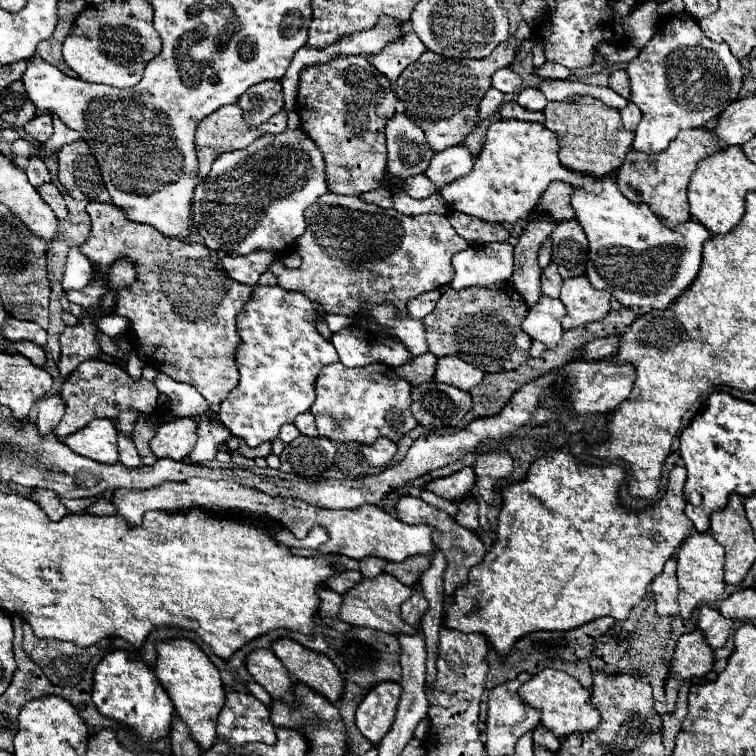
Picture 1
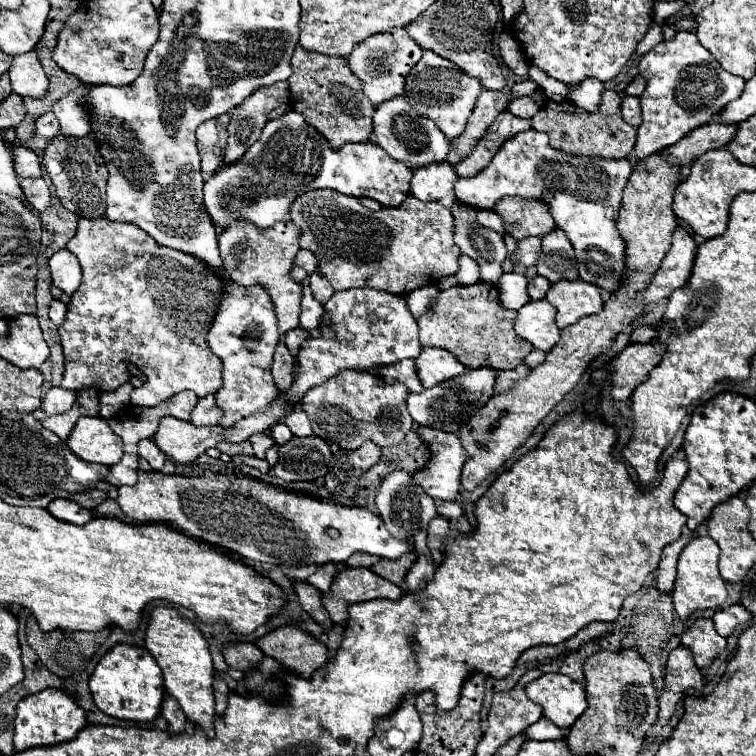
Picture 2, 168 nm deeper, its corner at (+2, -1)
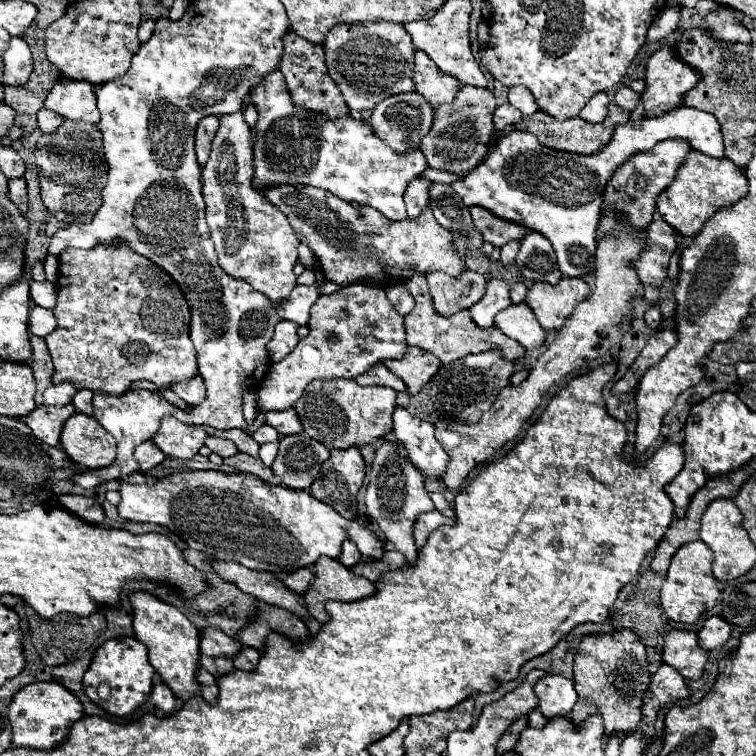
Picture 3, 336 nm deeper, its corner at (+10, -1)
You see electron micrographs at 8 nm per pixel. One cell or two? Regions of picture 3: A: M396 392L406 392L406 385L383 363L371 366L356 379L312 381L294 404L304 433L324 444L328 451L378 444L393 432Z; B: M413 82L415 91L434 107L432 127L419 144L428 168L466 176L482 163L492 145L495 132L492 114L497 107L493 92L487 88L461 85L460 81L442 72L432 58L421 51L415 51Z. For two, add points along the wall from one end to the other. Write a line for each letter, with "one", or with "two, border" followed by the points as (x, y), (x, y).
A: two, border (355, 379), (361, 385), (383, 385), (390, 387), (395, 392)
B: two, border (461, 85), (450, 102), (437, 104), (434, 107)

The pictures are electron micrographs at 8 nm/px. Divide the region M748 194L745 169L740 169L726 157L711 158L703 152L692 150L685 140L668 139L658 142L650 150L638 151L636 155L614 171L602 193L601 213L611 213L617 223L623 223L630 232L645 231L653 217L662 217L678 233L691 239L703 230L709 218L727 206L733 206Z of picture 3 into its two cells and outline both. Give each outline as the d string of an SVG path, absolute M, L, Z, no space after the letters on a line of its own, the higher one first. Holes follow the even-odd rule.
M668 139L658 142L650 150L638 151L636 155L614 171L602 193L601 213L611 213L617 223L623 223L630 232L645 231L656 216L656 197L672 183L678 167L683 164L692 147L685 140Z
M688 152L683 164L678 167L672 183L656 197L656 216L678 233L678 236L689 236L691 239L703 230L709 218L727 206L733 206L740 198L748 194L748 181L745 169L740 169L726 157L711 158L703 152Z

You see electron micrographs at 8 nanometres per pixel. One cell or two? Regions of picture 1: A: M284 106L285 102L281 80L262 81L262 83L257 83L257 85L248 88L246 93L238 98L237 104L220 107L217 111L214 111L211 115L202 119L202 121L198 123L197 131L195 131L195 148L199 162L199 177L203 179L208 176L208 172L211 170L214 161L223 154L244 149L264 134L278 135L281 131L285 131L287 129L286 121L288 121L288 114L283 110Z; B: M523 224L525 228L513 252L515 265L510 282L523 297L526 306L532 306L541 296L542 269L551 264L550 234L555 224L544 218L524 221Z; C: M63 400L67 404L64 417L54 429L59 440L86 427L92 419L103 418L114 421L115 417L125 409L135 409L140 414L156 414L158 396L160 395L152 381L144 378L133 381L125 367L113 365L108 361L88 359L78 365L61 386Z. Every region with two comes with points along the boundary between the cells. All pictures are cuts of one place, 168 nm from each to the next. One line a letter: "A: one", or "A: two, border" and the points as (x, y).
A: two, border (237, 104), (242, 113), (242, 120), (251, 127), (265, 122), (274, 113), (282, 110)
B: two, border (549, 238), (537, 248), (536, 259), (542, 268)
C: one

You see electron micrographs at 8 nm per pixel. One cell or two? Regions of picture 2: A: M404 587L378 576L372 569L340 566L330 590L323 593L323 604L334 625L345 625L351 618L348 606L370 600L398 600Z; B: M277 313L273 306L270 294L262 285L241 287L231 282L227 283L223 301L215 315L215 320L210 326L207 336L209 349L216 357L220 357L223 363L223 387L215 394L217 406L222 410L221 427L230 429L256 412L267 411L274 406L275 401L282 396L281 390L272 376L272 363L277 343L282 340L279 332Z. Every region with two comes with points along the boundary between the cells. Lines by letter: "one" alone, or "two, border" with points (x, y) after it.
A: one
B: one

